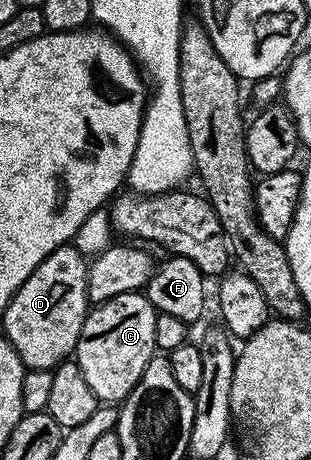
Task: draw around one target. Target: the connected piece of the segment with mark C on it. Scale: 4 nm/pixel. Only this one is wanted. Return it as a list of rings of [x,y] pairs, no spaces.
[[[142,290],[121,293],[104,303],[96,303],[88,310],[81,325],[81,337],[75,346],[73,361],[81,369],[89,389],[100,404],[119,405],[141,381],[145,365],[157,353],[157,312]]]

